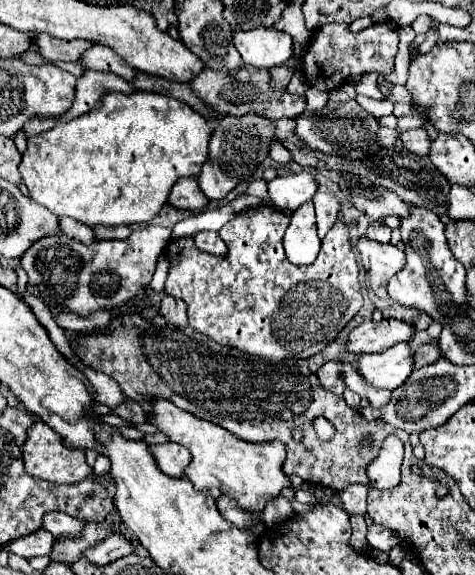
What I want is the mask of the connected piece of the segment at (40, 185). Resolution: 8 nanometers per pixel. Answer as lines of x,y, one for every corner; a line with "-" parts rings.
133,91
131,95
105,95
101,107
83,113
75,121
57,123
53,129
27,139
27,151
19,165
29,197
55,215
73,217
89,227
93,225
143,225
149,223
165,205
177,179
201,173
207,161
213,129
207,119
187,103
159,93

